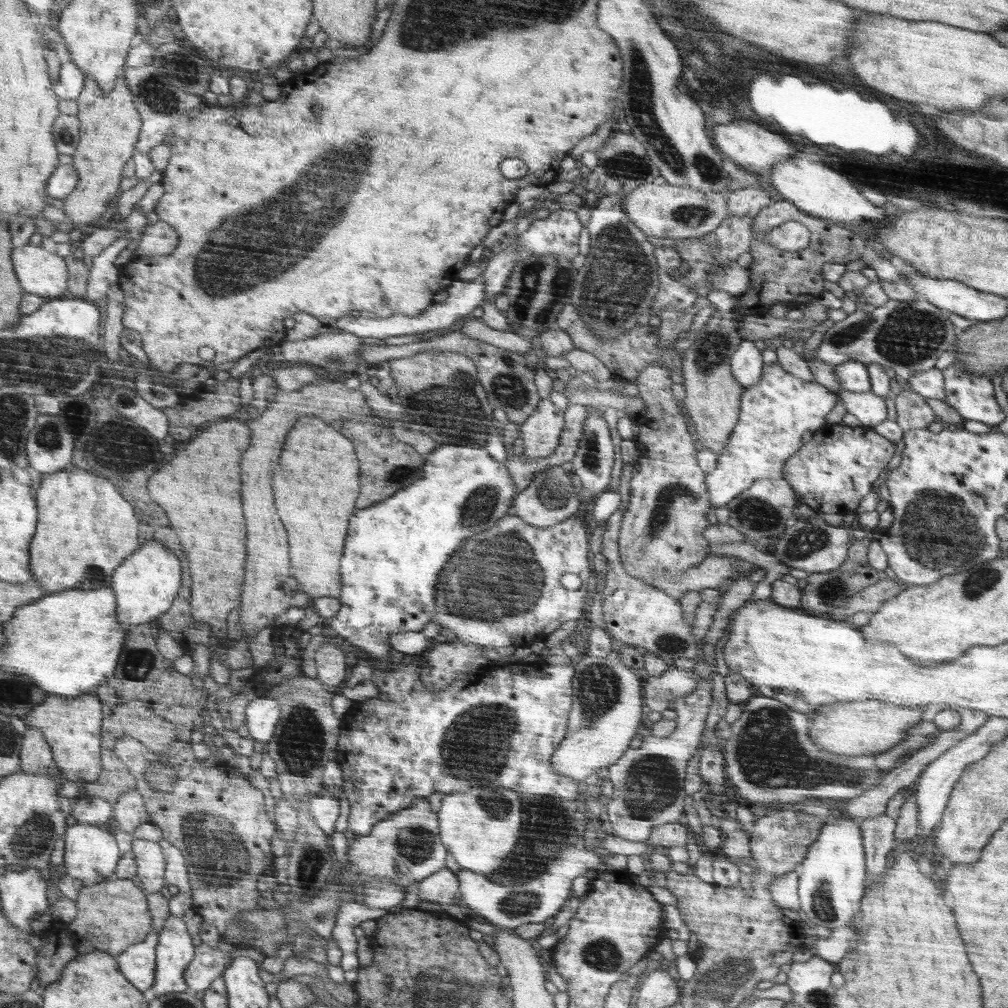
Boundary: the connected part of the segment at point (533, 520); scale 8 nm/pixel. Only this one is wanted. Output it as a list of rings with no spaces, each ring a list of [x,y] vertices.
[[[560,466],[535,474],[528,488],[522,490],[515,498],[513,514],[523,519],[524,522],[531,523],[532,526],[546,528],[574,516],[580,508],[580,504],[582,504],[582,500],[577,490],[572,486],[570,472],[566,467]]]

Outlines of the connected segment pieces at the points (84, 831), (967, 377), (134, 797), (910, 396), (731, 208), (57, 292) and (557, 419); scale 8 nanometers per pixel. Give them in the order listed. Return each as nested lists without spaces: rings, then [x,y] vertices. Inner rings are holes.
[[[90,823],[72,825],[71,828],[68,828],[65,841],[67,842],[64,862],[67,868],[66,874],[80,878],[88,885],[106,881],[108,876],[115,873],[114,868],[118,868],[118,860],[122,860],[114,836],[98,828],[98,825]]]
[[[960,363],[941,371],[945,390],[943,401],[954,407],[965,421],[977,420],[996,426],[1006,418],[1004,409],[996,401],[991,377],[967,373]]]
[[[136,789],[127,790],[112,806],[112,815],[117,824],[117,830],[131,834],[138,826],[149,822],[141,794]]]
[[[904,388],[893,400],[894,408],[897,410],[896,420],[903,432],[927,428],[934,422],[935,414],[926,404],[926,398],[911,388]]]
[[[761,186],[732,190],[726,195],[726,200],[729,216],[748,216],[748,218],[756,217],[760,210],[773,202]]]
[[[34,244],[14,248],[19,280],[24,290],[48,300],[70,295],[70,266],[67,257],[52,254],[50,250]]]
[[[541,399],[536,410],[520,426],[524,456],[529,459],[550,456],[558,446],[565,425],[564,411],[550,400]]]

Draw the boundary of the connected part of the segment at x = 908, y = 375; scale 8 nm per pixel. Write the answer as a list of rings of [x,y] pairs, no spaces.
[[[923,298],[916,301],[888,300],[884,305],[871,307],[865,311],[857,308],[840,322],[834,323],[824,335],[822,344],[816,349],[816,360],[821,360],[827,365],[836,367],[844,362],[857,361],[868,364],[880,364],[883,368],[891,368],[895,374],[905,379],[911,379],[915,374],[935,368],[940,356],[955,346],[959,333],[945,309],[938,308]]]

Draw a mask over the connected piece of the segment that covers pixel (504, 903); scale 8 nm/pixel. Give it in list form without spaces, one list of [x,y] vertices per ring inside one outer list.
[[[570,845],[562,847],[562,851],[547,864],[546,870],[536,880],[524,884],[504,887],[489,881],[483,874],[461,869],[456,874],[459,880],[458,894],[462,894],[462,899],[459,902],[465,904],[465,909],[471,909],[492,925],[506,930],[514,930],[523,924],[544,922],[550,916],[558,914],[570,896],[572,880],[576,876],[584,875],[590,868],[596,868],[598,875],[609,869],[603,859],[603,853],[601,851],[586,852],[586,848],[578,850],[578,848]]]

